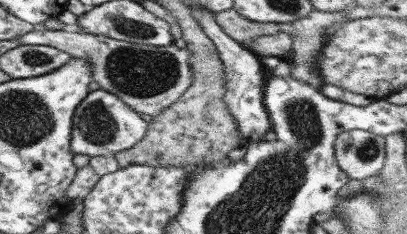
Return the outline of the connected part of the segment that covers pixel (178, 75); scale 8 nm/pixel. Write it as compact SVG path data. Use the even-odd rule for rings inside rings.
M38 27L19 36L18 39L21 45L45 45L57 48L70 57L85 59L91 65L93 81L99 84L101 89L118 96L135 112L152 117L175 104L193 83L193 70L189 64L191 52L187 48L177 48L175 44L168 47L154 47L114 40L103 35Z

